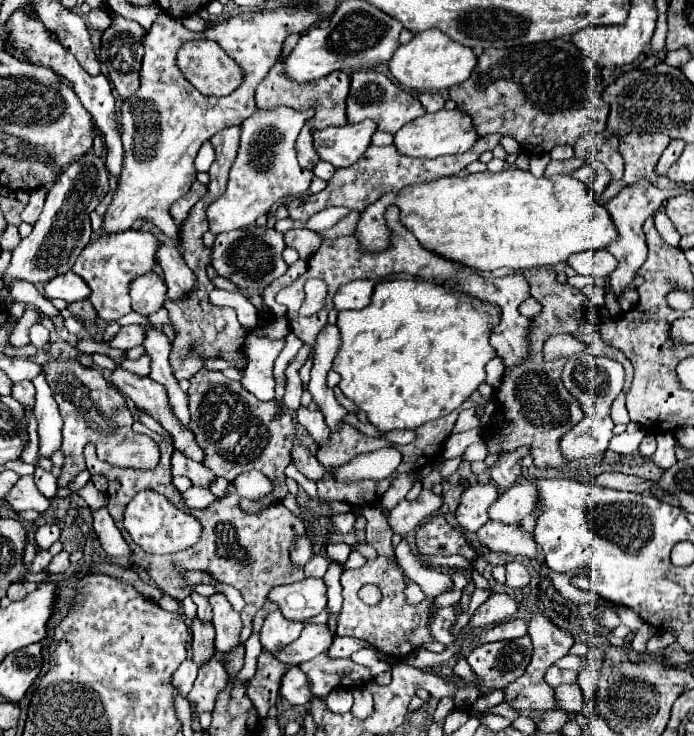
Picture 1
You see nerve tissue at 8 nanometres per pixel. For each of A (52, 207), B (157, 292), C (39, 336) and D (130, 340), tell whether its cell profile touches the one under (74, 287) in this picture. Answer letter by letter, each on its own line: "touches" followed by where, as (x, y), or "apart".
A: touches (58, 275)
B: apart
C: apart
D: apart

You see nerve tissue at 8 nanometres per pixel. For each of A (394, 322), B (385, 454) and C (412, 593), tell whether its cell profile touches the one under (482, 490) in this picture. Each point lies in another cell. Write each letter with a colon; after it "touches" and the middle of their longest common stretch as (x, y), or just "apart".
A: apart
B: apart
C: apart

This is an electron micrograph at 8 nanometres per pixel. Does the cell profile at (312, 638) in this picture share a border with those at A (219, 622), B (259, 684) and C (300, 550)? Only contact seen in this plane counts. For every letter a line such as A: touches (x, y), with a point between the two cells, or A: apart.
A: apart
B: touches (283, 661)
C: apart

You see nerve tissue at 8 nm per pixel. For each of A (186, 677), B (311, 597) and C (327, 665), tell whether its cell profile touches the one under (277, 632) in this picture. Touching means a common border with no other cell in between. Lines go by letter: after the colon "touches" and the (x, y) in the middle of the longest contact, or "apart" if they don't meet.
A: apart
B: touches (285, 617)
C: apart

